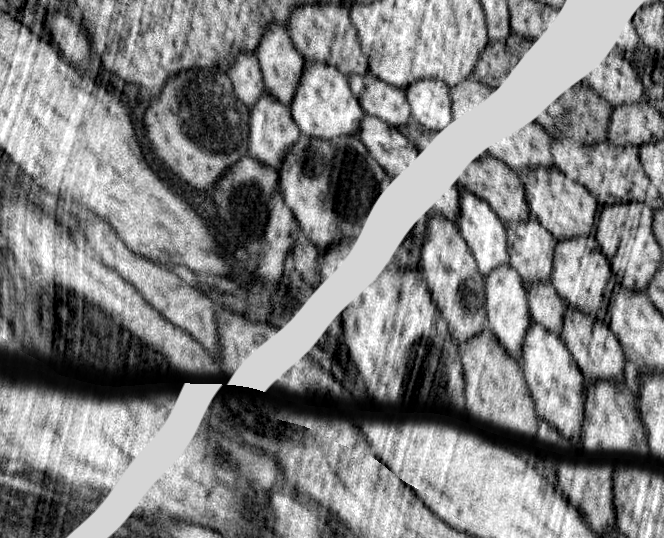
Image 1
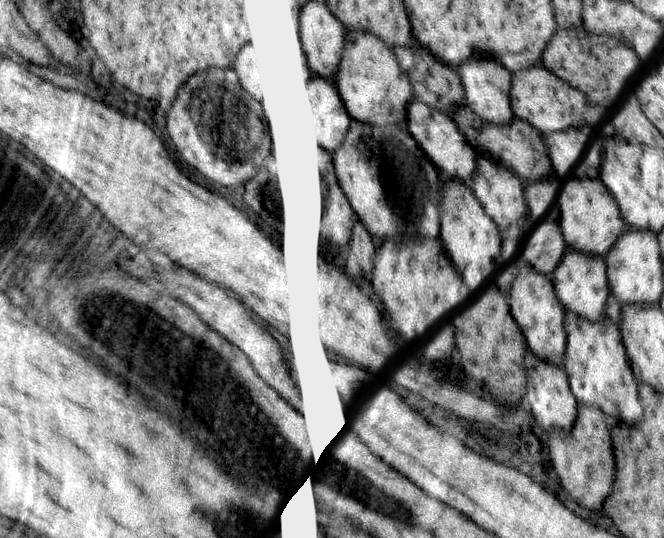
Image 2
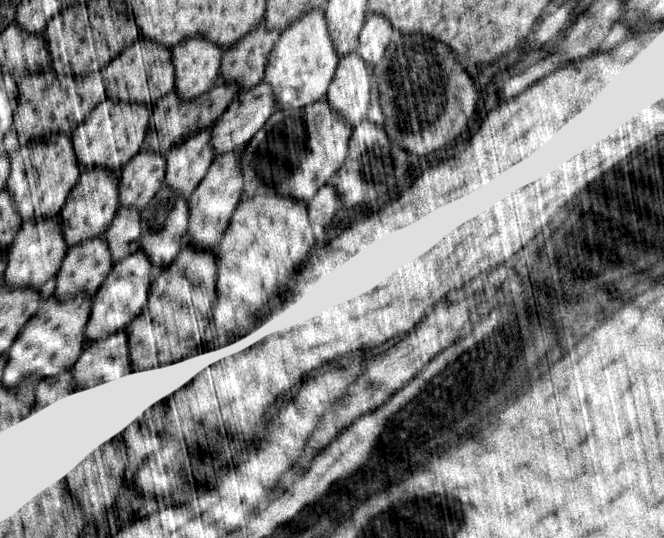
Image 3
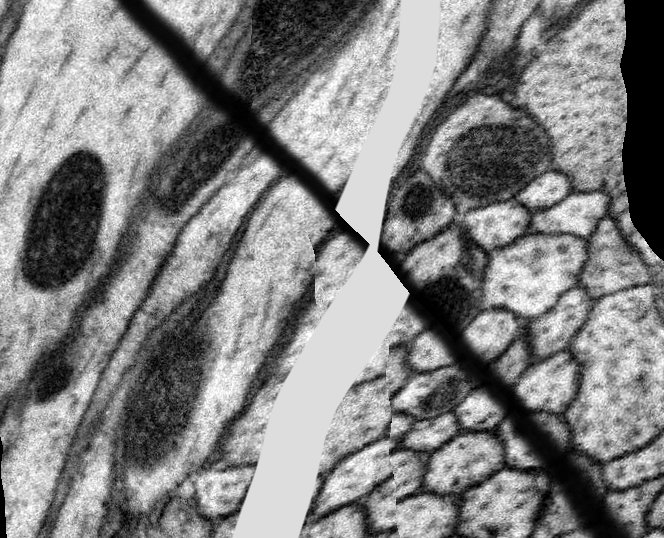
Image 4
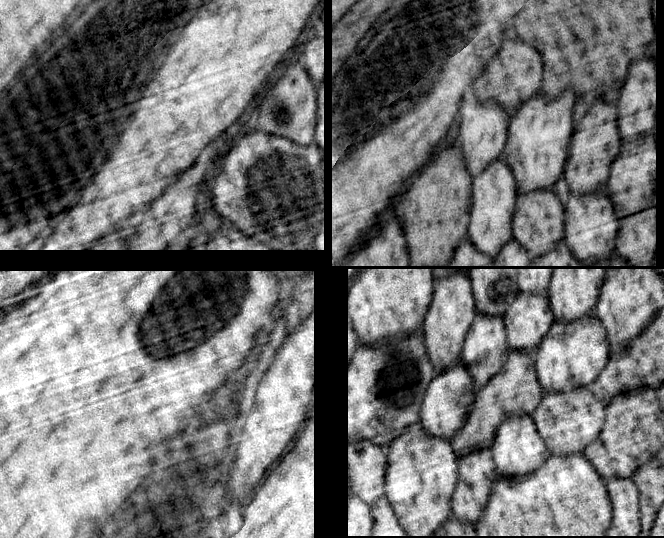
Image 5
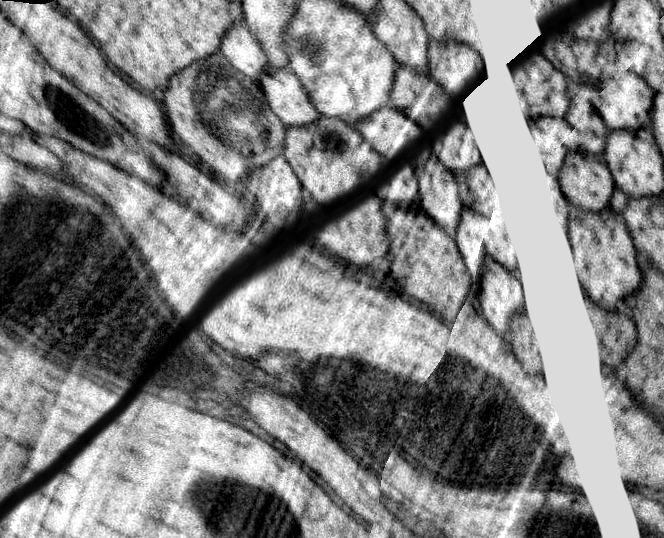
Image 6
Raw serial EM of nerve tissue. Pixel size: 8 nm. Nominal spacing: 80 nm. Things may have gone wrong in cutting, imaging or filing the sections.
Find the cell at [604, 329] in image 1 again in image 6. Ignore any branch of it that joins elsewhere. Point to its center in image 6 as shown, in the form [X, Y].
[586, 182]

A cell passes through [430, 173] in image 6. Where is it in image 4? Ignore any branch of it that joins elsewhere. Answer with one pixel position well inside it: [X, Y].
[427, 396]

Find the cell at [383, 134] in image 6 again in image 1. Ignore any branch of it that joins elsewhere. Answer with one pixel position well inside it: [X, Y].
[395, 153]

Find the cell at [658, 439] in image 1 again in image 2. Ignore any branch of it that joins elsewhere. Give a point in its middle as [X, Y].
[656, 356]

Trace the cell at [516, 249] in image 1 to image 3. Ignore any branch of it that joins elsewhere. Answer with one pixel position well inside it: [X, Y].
[139, 180]

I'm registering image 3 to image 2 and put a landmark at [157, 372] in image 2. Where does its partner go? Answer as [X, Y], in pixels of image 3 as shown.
[500, 385]

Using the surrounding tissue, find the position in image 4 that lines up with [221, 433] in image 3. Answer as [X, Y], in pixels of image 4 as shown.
[177, 394]

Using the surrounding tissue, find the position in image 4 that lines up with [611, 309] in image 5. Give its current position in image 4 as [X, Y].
[518, 478]

